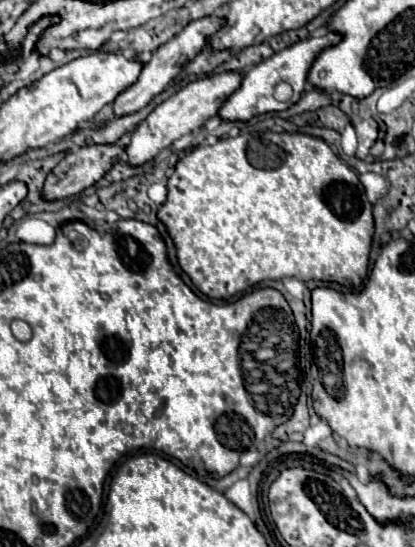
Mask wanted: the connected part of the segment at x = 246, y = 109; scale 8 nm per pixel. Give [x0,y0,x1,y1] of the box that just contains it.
[218,32,340,122]

